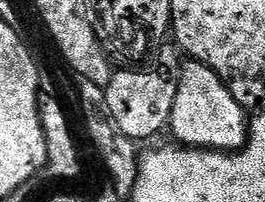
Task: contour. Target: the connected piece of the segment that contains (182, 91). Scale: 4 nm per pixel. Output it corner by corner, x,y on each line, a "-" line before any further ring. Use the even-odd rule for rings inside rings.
184,62
169,124
169,131
179,138
176,140
196,149
231,151
246,140
248,130
248,112
236,101
233,93
225,89
221,77
203,63

